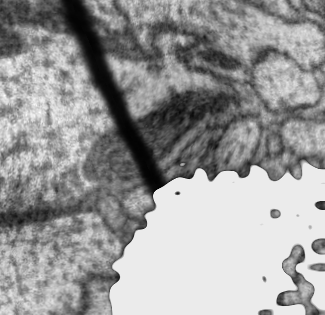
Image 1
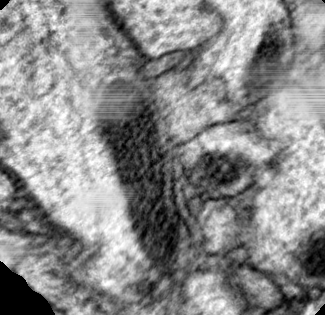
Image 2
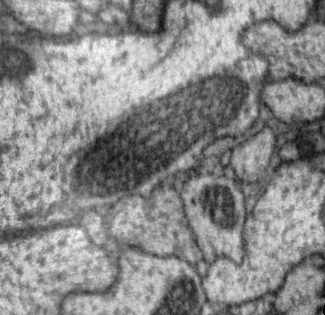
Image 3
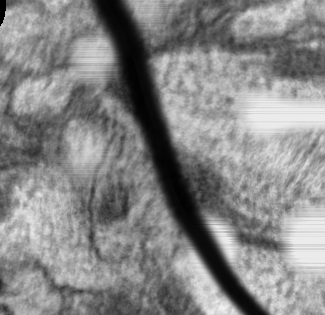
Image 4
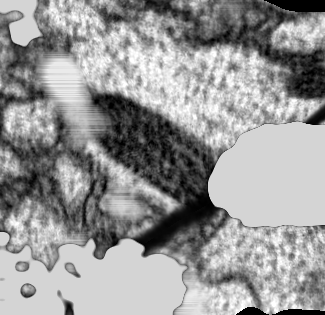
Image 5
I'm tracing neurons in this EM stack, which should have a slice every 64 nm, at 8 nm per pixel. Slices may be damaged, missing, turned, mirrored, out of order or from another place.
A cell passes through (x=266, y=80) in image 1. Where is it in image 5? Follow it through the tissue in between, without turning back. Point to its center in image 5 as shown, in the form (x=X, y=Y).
(x=31, y=127)

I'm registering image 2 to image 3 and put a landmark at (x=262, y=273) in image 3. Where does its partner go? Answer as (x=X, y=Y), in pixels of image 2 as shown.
(x=316, y=152)

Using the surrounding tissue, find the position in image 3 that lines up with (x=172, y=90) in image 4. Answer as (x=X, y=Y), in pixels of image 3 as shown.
(x=118, y=71)

